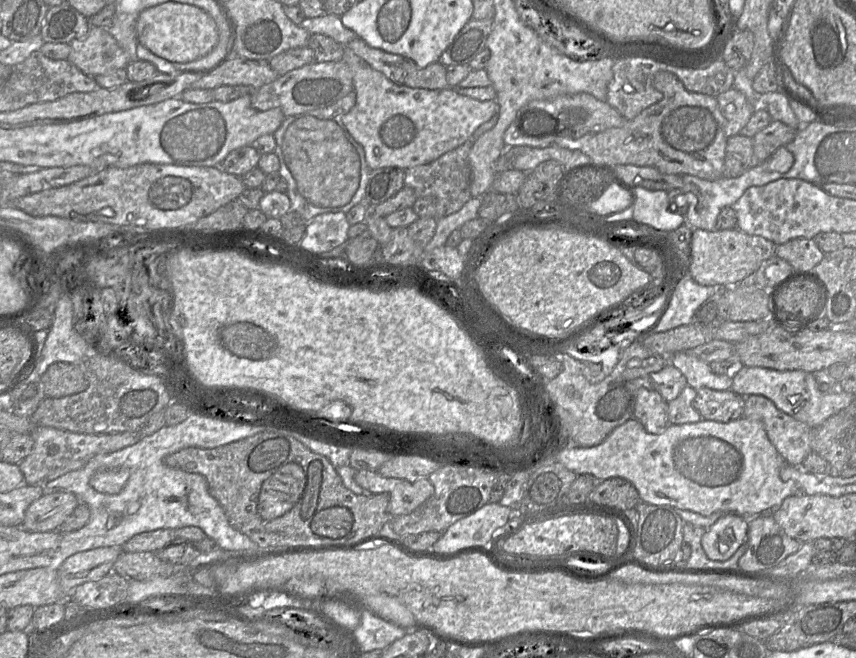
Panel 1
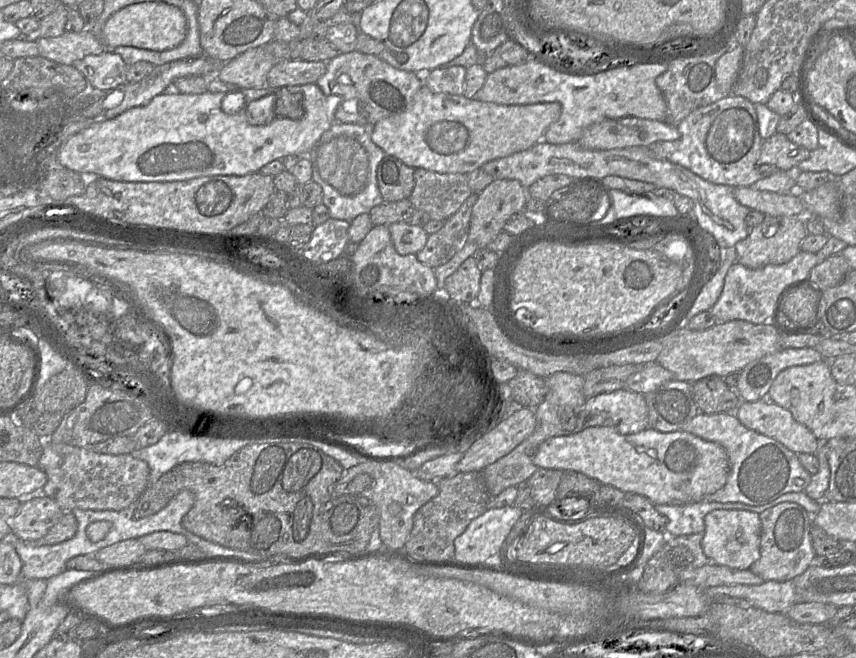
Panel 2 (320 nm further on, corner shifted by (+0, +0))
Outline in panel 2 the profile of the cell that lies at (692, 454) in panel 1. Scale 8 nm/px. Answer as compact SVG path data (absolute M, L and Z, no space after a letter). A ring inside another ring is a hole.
M593 426L569 435L554 436L539 445L533 463L539 468L580 472L625 493L642 495L654 505L701 502L704 497L724 487L730 472L728 455L720 444L703 440L683 430L663 433L650 427L633 434L621 434L614 426Z

